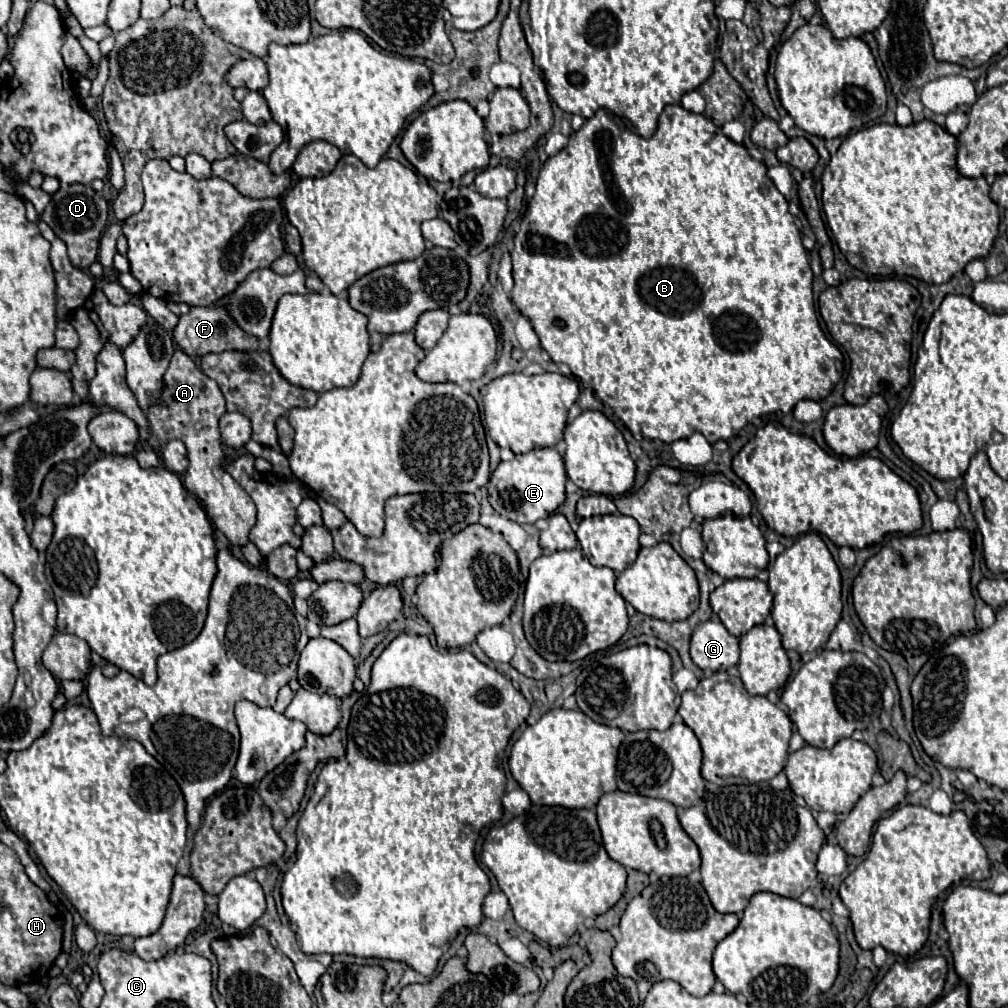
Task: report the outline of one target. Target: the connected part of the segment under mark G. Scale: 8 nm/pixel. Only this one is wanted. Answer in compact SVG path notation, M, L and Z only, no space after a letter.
M707 620L693 632L691 658L701 670L727 670L739 660L739 640L721 622Z

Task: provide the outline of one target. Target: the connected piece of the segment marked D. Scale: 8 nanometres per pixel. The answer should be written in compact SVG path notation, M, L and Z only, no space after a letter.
M69 184L69 186L61 186L51 196L51 202L47 204L47 208L41 214L41 220L45 224L49 224L49 228L55 232L55 236L67 244L71 264L85 270L97 258L99 240L107 226L107 212L109 212L107 202L91 186Z

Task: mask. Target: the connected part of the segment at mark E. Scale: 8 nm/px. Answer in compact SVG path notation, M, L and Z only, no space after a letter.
M539 448L521 454L521 460L501 462L493 472L487 488L489 502L501 514L519 524L533 524L539 518L549 518L565 502L565 466L555 448Z

